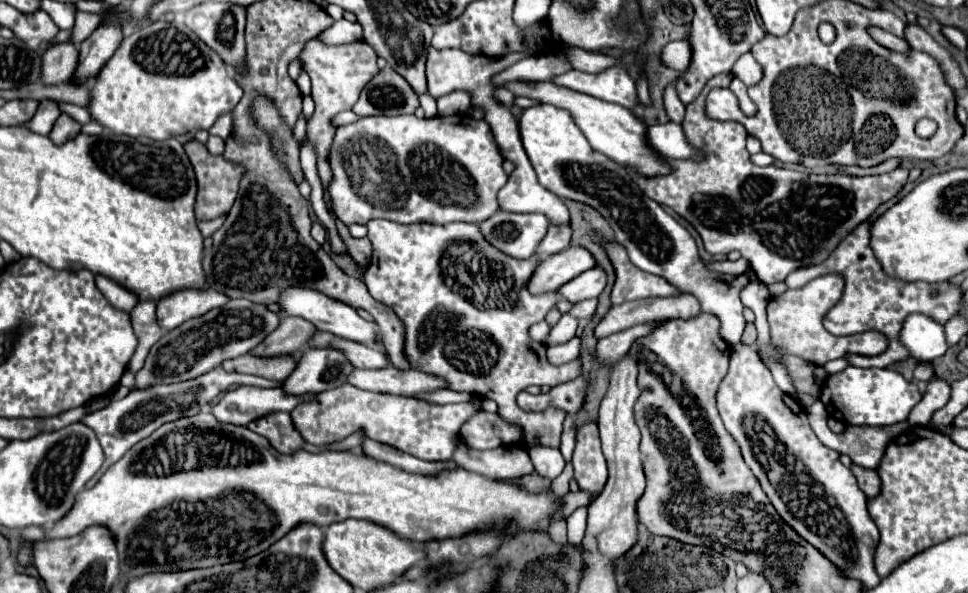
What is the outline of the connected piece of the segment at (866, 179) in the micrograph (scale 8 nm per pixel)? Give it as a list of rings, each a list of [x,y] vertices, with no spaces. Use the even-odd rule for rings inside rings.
[[[732,72],[714,76],[704,86],[702,94],[686,106],[682,128],[684,128],[688,142],[706,152],[704,162],[670,160],[674,172],[668,176],[656,176],[656,178],[642,178],[642,176],[636,176],[632,170],[628,172],[632,174],[632,178],[636,180],[636,184],[646,196],[654,198],[658,204],[670,206],[700,232],[708,254],[728,254],[732,250],[738,250],[750,262],[750,266],[754,266],[754,272],[758,274],[760,282],[774,284],[774,282],[786,280],[786,276],[792,270],[824,262],[846,234],[850,234],[858,224],[868,220],[870,214],[880,204],[888,202],[904,188],[904,184],[908,182],[908,168],[900,166],[892,170],[890,174],[882,174],[882,176],[848,176],[848,174],[806,174],[806,172],[796,172],[796,170],[776,168],[776,166],[768,166],[768,168],[754,166],[746,150],[748,134],[744,126],[736,122],[714,122],[704,116],[704,100],[708,92],[716,86],[722,86],[722,88],[730,86],[732,78],[734,78]],[[758,214],[762,214],[762,234],[750,222]]]

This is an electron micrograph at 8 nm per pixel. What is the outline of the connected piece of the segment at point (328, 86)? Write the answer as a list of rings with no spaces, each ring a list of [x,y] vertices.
[[[318,38],[308,40],[302,50],[304,52],[300,54],[300,64],[312,80],[312,100],[316,104],[314,116],[308,120],[308,142],[316,144],[318,174],[320,174],[322,184],[326,186],[330,182],[330,166],[328,166],[326,158],[328,158],[328,148],[330,148],[334,132],[336,132],[336,128],[330,126],[330,118],[334,118],[338,112],[352,110],[352,106],[358,102],[362,88],[378,74],[376,52],[364,40],[330,46],[330,44],[320,42]]]

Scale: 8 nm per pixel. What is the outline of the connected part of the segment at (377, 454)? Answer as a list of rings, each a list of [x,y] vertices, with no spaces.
[[[364,440],[362,444],[362,450],[366,456],[372,456],[376,460],[382,460],[382,462],[388,462],[392,466],[398,466],[406,472],[418,472],[418,474],[430,474],[430,472],[442,472],[444,468],[448,468],[450,464],[448,462],[426,462],[426,460],[418,460],[406,452],[400,452],[392,446],[386,446],[386,444],[380,444],[380,442],[374,442],[374,440]]]

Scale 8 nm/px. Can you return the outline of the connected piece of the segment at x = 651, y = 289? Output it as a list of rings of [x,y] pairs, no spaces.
[[[604,244],[604,246],[616,268],[612,304],[622,304],[626,300],[638,300],[638,298],[650,298],[650,296],[680,294],[680,290],[670,286],[664,278],[658,278],[654,274],[648,274],[648,272],[636,268],[628,260],[628,254],[620,244]]]

